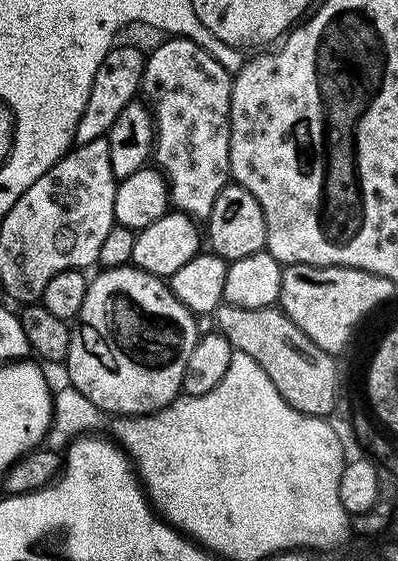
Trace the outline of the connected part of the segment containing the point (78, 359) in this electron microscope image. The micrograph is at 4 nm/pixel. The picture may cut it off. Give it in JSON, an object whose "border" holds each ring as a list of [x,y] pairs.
{"border":[[[123,264],[120,268],[103,268],[94,277],[93,275],[87,282],[87,293],[85,294],[85,302],[81,302],[81,310],[77,319],[74,321],[71,329],[71,341],[69,342],[69,354],[65,361],[69,378],[71,379],[71,387],[81,390],[81,394],[85,394],[85,398],[89,398],[89,402],[93,402],[93,406],[97,406],[100,413],[116,412],[116,417],[125,416],[147,416],[151,412],[160,412],[162,408],[167,408],[179,399],[183,391],[183,375],[185,374],[185,366],[189,362],[189,354],[193,354],[193,346],[199,341],[201,328],[198,328],[197,317],[195,313],[186,308],[181,301],[173,294],[170,283],[164,277],[154,276],[145,270],[136,268],[134,264]]]}

